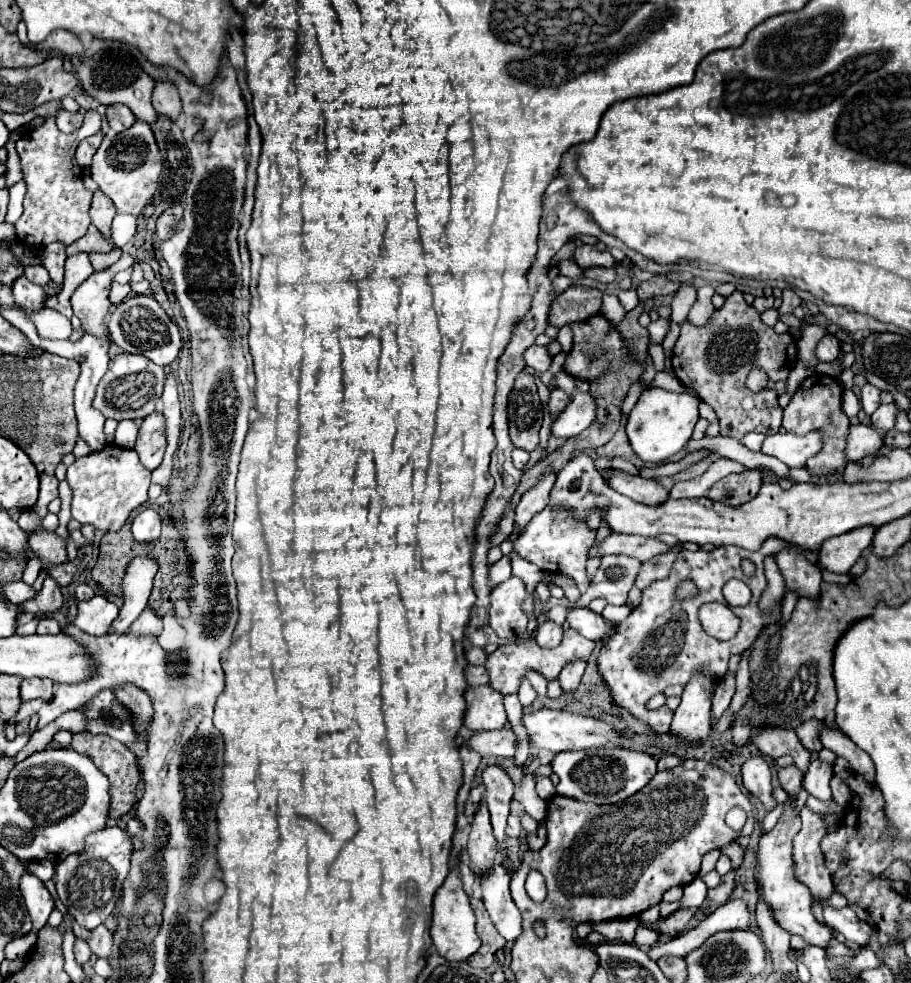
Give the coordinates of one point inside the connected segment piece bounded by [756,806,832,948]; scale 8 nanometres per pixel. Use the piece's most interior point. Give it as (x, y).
(790, 900)

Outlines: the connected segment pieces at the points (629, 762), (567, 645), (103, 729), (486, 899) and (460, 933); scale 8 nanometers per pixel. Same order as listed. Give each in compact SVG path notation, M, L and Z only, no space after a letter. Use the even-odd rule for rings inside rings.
M590 748L578 752L560 752L552 760L552 770L560 776L556 792L580 802L614 804L642 790L656 774L656 758L646 752L624 748Z
M568 628L564 632L564 638L560 642L560 646L556 646L554 650L547 650L546 648L540 648L535 640L522 640L515 644L508 644L498 646L492 654L488 654L486 662L484 662L484 668L490 676L490 686L500 692L500 694L512 694L518 690L518 684L520 684L520 678L526 676L526 670L536 670L540 672L546 680L552 680L552 678L558 678L560 670L564 668L564 664L576 660L576 658L584 658L588 660L590 652L594 648L594 642L592 640L586 640L584 636L580 636L578 632L574 632L572 628Z
M102 690L94 700L84 706L86 714L90 716L90 728L92 734L108 734L122 744L130 746L134 754L140 758L146 752L146 744L134 736L134 726L130 726L130 712L118 704L116 696L110 690Z
M496 862L494 868L490 868L486 874L480 876L480 890L482 890L482 902L490 914L492 924L496 930L510 942L516 940L516 936L522 932L522 918L516 908L516 904L510 898L510 876L506 868Z
M456 868L450 870L444 884L436 890L434 906L432 906L430 938L432 938L436 952L450 962L464 962L468 956L472 956L480 948L480 940L478 940L478 934L474 930L474 912L470 908L468 894L462 890L462 882L460 882Z

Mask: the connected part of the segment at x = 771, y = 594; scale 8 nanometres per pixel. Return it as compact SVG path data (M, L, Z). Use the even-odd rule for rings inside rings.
M766 556L764 572L766 572L768 584L766 584L766 590L762 592L762 596L758 600L758 608L764 614L770 614L782 602L782 596L786 592L786 582L784 582L784 576L782 576L778 564L774 562L774 556Z

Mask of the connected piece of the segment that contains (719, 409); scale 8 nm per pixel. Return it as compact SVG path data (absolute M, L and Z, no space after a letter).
M740 292L726 298L724 306L714 310L706 326L694 326L690 320L680 324L680 336L674 346L672 368L678 380L694 388L698 396L714 408L720 418L720 434L742 440L748 432L776 434L782 422L782 408L774 390L764 388L752 392L746 388L746 378L752 368L762 368L770 382L786 380L790 368L798 362L798 346L790 334L776 334L760 320L760 314L744 302Z

